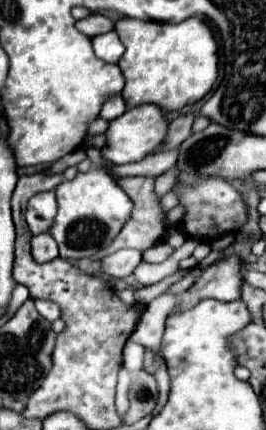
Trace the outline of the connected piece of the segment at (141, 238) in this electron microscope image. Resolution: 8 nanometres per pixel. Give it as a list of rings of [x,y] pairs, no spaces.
[[[125,177],[125,179],[119,179],[119,187],[133,201],[133,211],[131,211],[131,217],[127,219],[127,223],[123,225],[123,229],[119,231],[119,235],[115,237],[115,241],[111,241],[109,247],[105,247],[103,251],[99,251],[95,255],[97,261],[103,259],[103,255],[111,255],[111,253],[115,253],[119,249],[127,249],[127,247],[145,251],[165,239],[165,227],[163,227],[165,213],[159,207],[159,197],[153,193],[153,179],[151,177]]]

